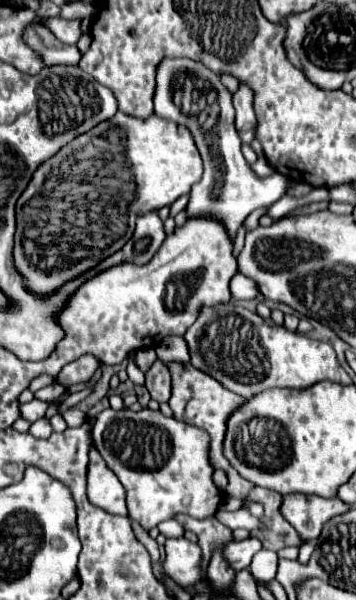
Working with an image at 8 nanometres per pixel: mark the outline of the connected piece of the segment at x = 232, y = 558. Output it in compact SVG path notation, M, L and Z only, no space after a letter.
M246 538L242 542L228 542L224 546L224 558L226 562L230 562L230 566L238 572L238 570L244 570L250 566L252 562L252 556L262 550L262 544L256 540L256 538Z

